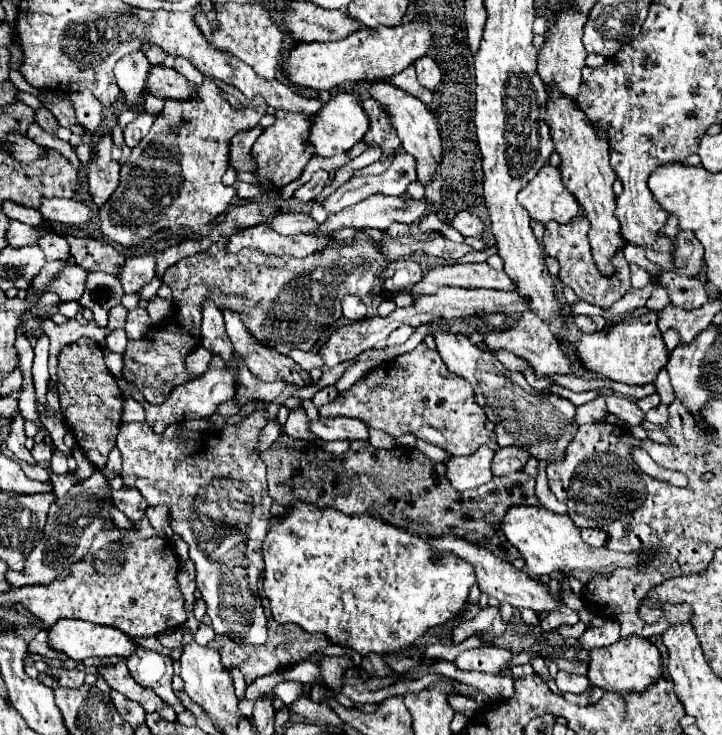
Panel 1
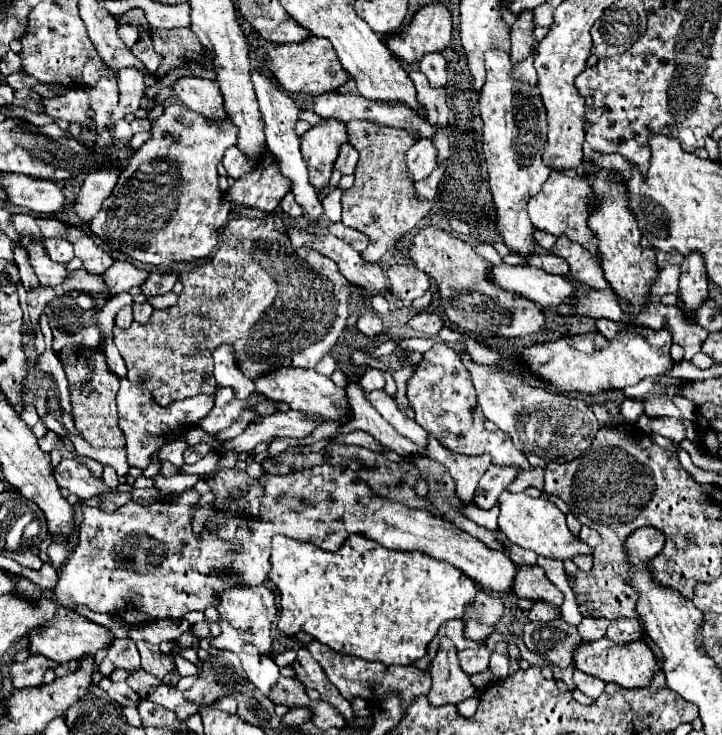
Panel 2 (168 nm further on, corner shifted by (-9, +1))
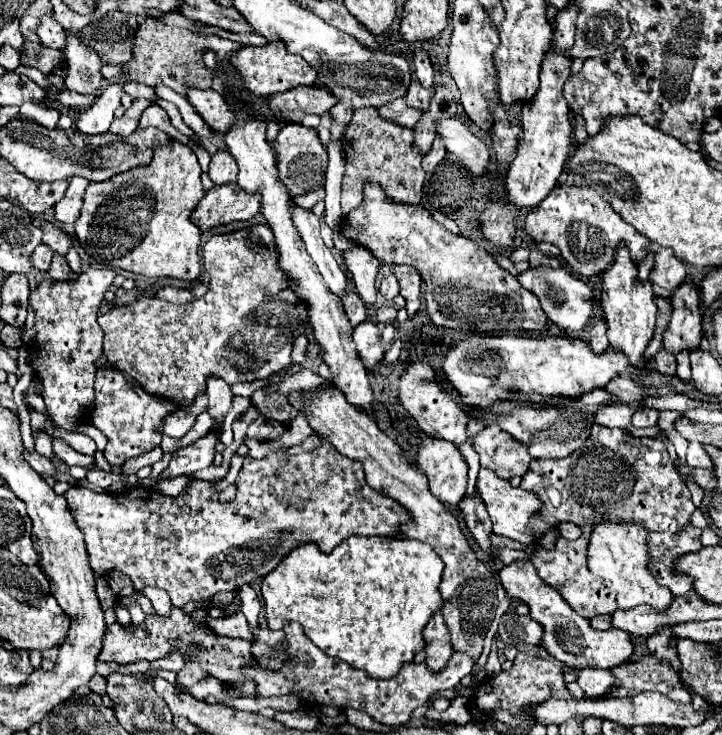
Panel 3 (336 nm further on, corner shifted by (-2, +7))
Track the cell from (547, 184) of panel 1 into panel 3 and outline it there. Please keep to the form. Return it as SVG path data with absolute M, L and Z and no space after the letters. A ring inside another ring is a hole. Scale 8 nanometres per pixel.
M555 186L549 196L533 208L525 218L525 230L535 242L549 242L561 250L565 264L583 278L601 276L615 260L615 250L623 242L631 250L631 258L639 264L655 246L639 234L631 224L627 224L607 200L603 200L591 188L575 186Z

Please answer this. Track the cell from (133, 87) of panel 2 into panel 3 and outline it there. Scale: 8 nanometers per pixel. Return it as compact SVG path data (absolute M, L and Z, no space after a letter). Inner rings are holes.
M111 84L97 100L93 106L85 108L79 114L77 120L77 132L79 134L103 134L109 130L113 118L115 118L115 110L121 104L121 96L123 96L123 86L119 84Z

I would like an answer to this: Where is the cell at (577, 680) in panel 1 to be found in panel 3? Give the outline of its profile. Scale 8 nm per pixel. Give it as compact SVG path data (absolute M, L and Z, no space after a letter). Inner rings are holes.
M585 668L579 672L577 684L585 692L587 698L601 698L607 696L615 684L615 676L611 670L591 670Z

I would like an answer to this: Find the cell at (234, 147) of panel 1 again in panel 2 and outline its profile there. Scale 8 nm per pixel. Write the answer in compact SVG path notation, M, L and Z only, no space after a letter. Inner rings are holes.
M230 146L224 154L224 160L222 160L226 172L230 178L238 180L242 174L250 172L254 168L254 156L248 156L238 148L238 146Z

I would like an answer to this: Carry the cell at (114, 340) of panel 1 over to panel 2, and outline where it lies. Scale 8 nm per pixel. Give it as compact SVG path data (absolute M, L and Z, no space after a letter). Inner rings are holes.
M126 306L124 310L118 312L118 316L116 316L116 328L128 330L132 322L134 322L134 318L132 318L132 306Z

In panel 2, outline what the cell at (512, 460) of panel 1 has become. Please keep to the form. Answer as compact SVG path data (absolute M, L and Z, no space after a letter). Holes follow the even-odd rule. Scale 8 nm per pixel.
M490 466L486 470L486 474L480 478L478 490L474 494L474 504L488 510L496 504L498 496L502 494L502 490L514 482L514 478L518 476L520 468L518 466Z

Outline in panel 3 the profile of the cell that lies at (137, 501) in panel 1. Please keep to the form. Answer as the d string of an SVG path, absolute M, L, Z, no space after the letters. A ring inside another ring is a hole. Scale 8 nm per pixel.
M23 450L23 458L31 464L31 468L37 472L37 474L41 474L41 476L53 476L53 464L51 464L51 460L47 460L45 456L41 456L41 454L37 454L37 452L27 452L27 450Z

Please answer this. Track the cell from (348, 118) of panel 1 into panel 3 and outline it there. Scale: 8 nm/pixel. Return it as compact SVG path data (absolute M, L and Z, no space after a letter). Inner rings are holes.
M283 124L275 138L273 150L277 158L279 178L293 196L323 188L325 170L327 170L327 152L323 150L323 144L319 142L317 132L313 128L305 128L301 124Z

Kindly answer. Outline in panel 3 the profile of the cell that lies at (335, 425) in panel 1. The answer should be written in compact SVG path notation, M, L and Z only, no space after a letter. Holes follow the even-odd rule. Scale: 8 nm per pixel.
M203 436L197 442L189 444L187 448L179 448L169 466L161 472L161 478L177 478L181 474L191 474L201 468L207 468L213 464L215 456L215 444L219 442L219 436Z

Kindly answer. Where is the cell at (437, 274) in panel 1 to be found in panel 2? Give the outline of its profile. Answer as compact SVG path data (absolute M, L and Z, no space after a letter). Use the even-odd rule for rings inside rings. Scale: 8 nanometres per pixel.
M530 264L490 266L488 280L504 292L530 298L542 306L556 306L560 302L568 302L574 296L574 288L566 276L548 274Z

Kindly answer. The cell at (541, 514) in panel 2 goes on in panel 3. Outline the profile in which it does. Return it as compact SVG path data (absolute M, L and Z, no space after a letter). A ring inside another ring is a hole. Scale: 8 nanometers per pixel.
M487 468L479 470L477 492L479 492L479 498L483 500L483 504L487 506L487 512L489 512L491 522L493 522L493 532L497 536L505 536L505 538L511 538L511 540L517 540L523 544L533 542L531 530L527 528L531 514L535 514L539 510L539 498L535 498L533 492L527 492L523 488L513 488L509 484L509 480L495 476L495 472L491 472Z

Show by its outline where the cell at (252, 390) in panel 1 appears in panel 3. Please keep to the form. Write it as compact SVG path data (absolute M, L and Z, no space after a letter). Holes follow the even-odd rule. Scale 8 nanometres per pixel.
M203 394L195 400L195 404L179 408L173 414L167 414L163 420L163 426L159 426L161 434L169 434L173 438L183 438L191 430L191 426L195 424L197 414L201 414L205 410L205 406L207 406L207 396Z

